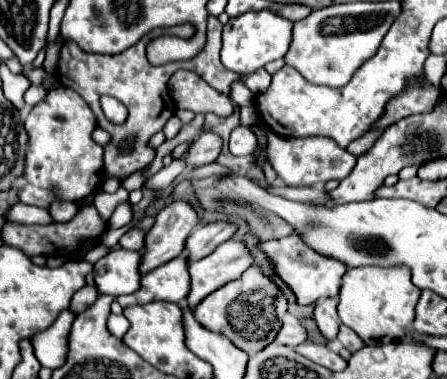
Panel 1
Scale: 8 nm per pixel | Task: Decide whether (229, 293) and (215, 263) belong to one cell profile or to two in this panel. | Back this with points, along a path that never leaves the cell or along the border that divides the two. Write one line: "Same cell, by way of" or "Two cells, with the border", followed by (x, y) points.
Two cells, with the border (193, 311), (206, 296), (210, 296), (212, 292), (222, 288), (224, 284), (237, 280), (252, 265)

